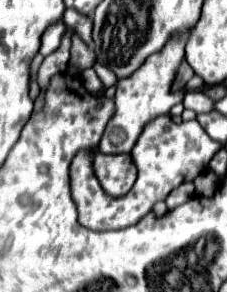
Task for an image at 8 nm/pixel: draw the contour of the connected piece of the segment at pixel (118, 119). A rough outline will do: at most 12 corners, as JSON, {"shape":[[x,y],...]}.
{"shape":[[177,33],[117,83],[99,149],[129,153],[171,93],[187,35]]}

